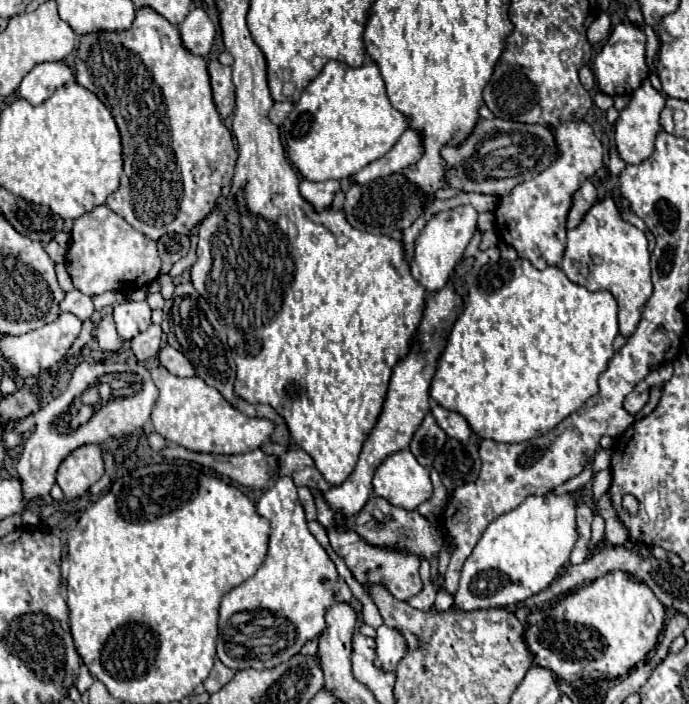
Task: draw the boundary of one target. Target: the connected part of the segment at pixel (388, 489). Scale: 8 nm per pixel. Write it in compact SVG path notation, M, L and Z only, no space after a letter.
M410 450L388 456L376 470L374 494L404 510L416 510L432 496L430 472Z

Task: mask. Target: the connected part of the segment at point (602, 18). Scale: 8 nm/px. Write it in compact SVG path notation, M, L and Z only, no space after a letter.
M604 12L604 14L600 14L600 16L590 24L590 28L588 28L588 42L590 42L590 44L596 44L596 42L600 42L600 40L606 40L608 34L610 34L610 18L608 18L608 14Z

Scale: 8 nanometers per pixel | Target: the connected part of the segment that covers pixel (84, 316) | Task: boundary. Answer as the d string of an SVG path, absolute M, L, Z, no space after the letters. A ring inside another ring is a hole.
M72 290L66 294L64 302L60 304L62 312L70 312L74 316L78 316L80 320L88 320L94 314L94 304L92 298L86 294L80 294L78 290Z

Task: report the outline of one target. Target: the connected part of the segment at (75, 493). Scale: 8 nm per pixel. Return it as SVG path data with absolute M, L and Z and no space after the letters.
M96 444L76 448L56 474L56 482L62 488L66 500L76 500L88 492L88 488L104 476L102 448Z

